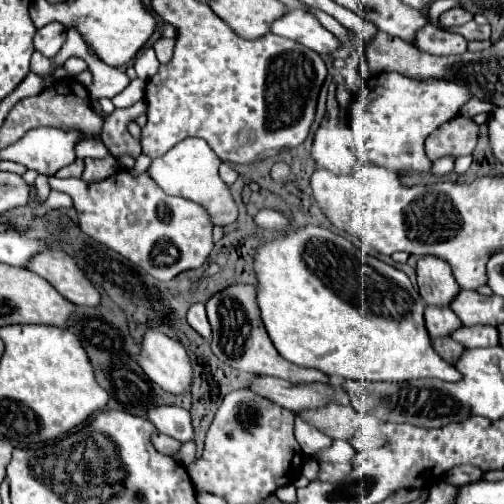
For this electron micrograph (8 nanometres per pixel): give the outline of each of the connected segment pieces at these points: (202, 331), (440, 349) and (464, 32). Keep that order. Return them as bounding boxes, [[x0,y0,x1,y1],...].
[[188,304,210,340],[432,336,464,364],[444,20,490,40]]

